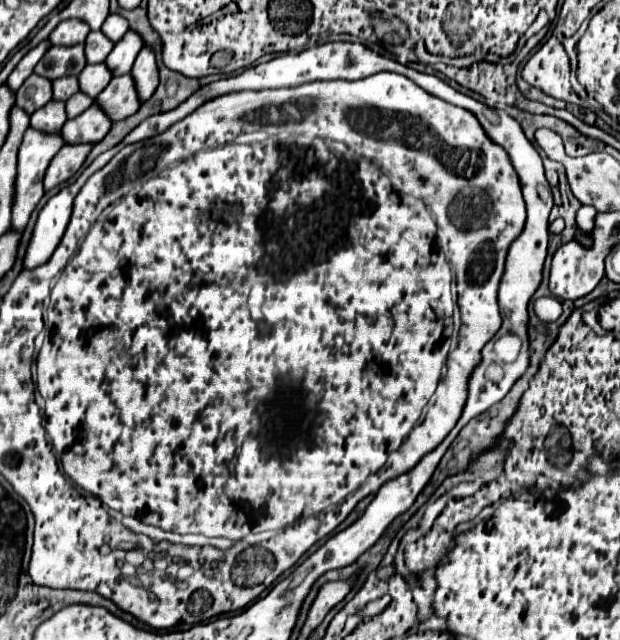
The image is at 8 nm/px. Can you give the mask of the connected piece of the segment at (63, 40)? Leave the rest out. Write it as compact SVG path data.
M65 20L61 22L49 36L49 42L53 46L75 46L75 44L83 44L85 38L89 34L89 28L85 26L85 22L77 22L77 20Z

